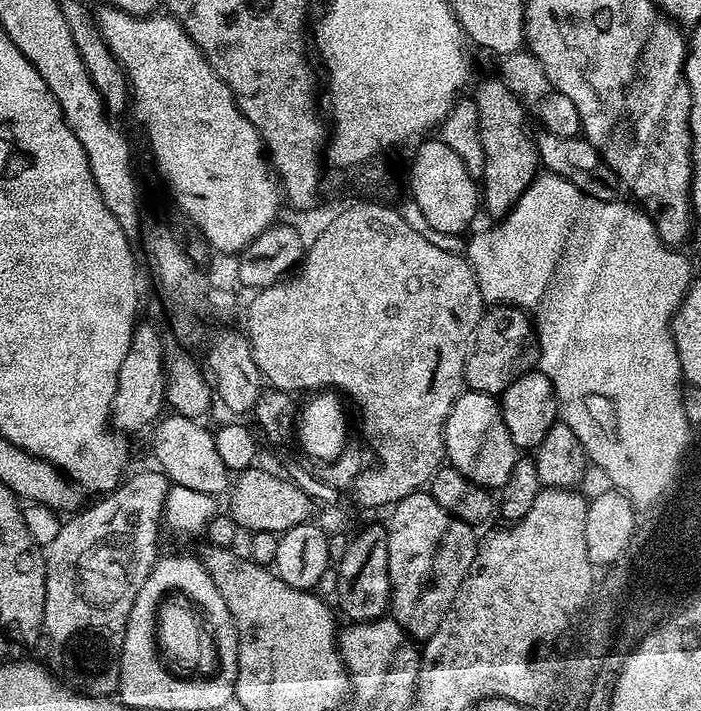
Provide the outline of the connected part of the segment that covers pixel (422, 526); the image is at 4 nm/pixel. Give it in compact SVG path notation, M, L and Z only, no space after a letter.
M415 490L404 494L391 509L392 517L386 520L388 530L388 570L390 572L390 601L391 619L397 620L404 631L412 637L413 641L423 642L429 640L438 630L438 622L450 610L454 598L458 594L458 586L466 578L470 570L470 562L474 562L478 536L475 536L473 525L454 518L438 502L434 502L431 491Z

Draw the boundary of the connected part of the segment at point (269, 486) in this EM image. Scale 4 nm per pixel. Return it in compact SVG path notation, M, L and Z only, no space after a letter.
M253 466L239 473L231 485L228 513L232 518L236 512L244 512L244 520L235 520L237 527L251 533L279 534L294 525L305 523L311 517L309 516L313 508L311 499L285 477L274 476L259 468Z

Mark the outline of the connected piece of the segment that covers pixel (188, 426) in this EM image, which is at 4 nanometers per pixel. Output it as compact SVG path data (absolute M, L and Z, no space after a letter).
M175 412L169 415L161 417L152 428L152 452L161 472L180 488L215 496L221 495L222 491L225 493L230 486L230 473L218 455L213 431L202 426L203 423L197 419Z

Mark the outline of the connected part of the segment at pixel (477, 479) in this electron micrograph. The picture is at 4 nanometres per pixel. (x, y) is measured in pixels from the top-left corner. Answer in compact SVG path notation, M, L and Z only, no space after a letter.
M471 390L461 392L444 423L444 454L447 463L470 482L489 490L503 486L506 478L510 478L518 450L510 438L510 430L506 430L497 397Z

